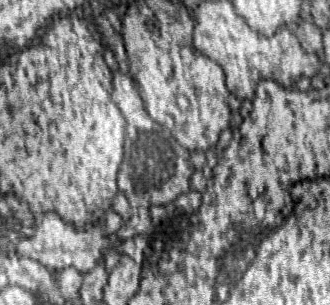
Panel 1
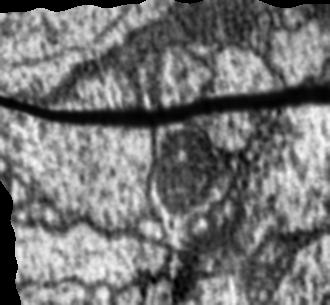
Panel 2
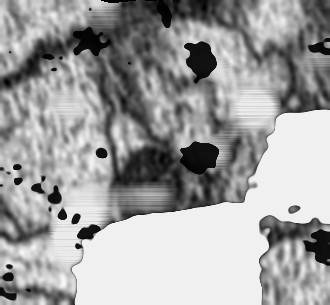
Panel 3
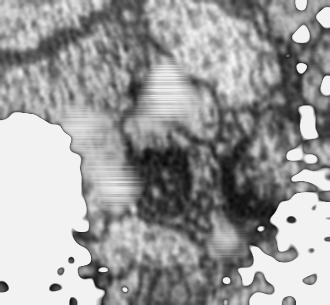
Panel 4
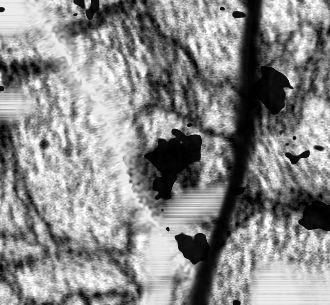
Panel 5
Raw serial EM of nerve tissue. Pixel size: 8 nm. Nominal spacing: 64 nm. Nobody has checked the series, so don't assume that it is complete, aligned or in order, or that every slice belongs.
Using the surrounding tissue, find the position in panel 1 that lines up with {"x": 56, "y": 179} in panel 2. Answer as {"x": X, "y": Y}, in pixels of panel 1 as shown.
{"x": 24, "y": 170}

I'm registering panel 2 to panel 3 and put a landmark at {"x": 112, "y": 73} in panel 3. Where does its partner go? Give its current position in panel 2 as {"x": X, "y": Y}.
{"x": 149, "y": 104}

